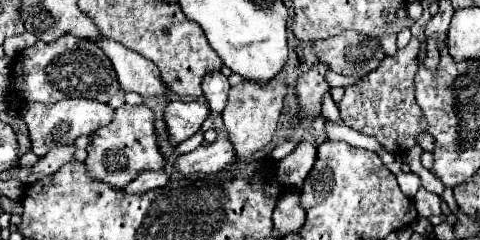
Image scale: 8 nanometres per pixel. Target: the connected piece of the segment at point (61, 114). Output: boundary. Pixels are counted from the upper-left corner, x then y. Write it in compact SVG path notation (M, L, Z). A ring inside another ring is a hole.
M62 99L58 103L32 103L26 101L20 119L26 123L32 151L38 157L44 157L54 145L70 145L80 135L90 135L100 127L106 127L112 121L114 109L110 109L106 103L90 101L90 99Z

